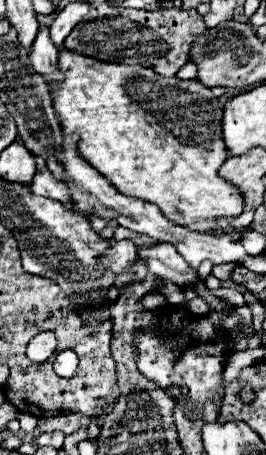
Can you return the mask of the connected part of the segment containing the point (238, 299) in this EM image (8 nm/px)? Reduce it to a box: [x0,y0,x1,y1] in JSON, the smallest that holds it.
[213,288,246,307]

